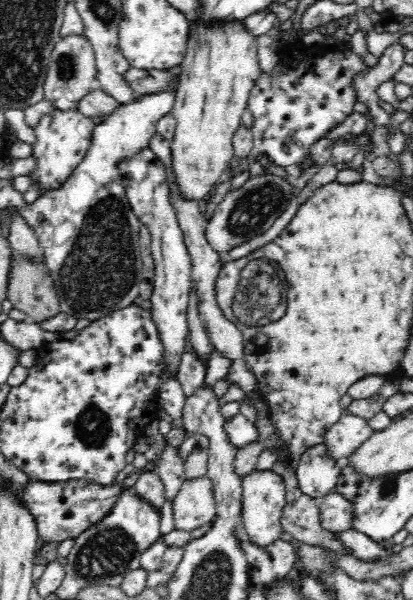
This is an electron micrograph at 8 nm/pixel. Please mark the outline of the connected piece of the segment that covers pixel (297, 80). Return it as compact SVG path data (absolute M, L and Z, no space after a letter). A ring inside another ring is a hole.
M308 49L305 53L303 60L287 73L262 73L256 80L257 84L248 100L254 118L251 127L254 146L244 159L244 169L248 169L253 178L266 173L261 166L263 160L270 160L272 164L284 168L296 164L320 136L353 112L356 100L350 90L346 90L346 82L353 73L366 67L362 59L352 51L330 50L322 57L314 57ZM309 63L313 68L309 67Z

